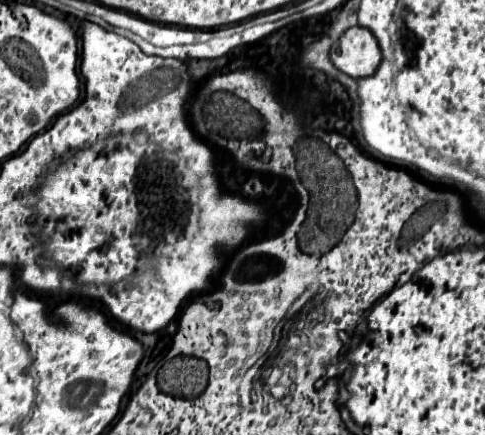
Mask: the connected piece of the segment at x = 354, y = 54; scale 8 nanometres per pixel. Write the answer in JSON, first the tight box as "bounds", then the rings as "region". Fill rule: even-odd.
{"bounds":[331,27,381,79],"region":[[[351,27],[341,35],[331,51],[333,65],[349,77],[361,79],[377,71],[381,63],[381,49],[373,33],[365,27]]]}

